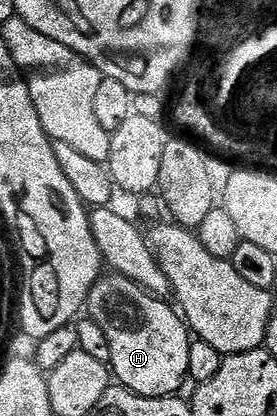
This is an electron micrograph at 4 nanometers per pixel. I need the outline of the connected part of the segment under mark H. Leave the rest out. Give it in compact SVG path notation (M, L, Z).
M109 272L101 275L92 290L88 292L86 302L87 316L106 335L110 343L110 373L124 388L138 395L147 397L171 397L181 392L184 381L189 380L190 347L194 337L188 328L188 322L175 308L168 306L169 302L163 297L157 297L149 289L142 288L138 283L121 275Z

